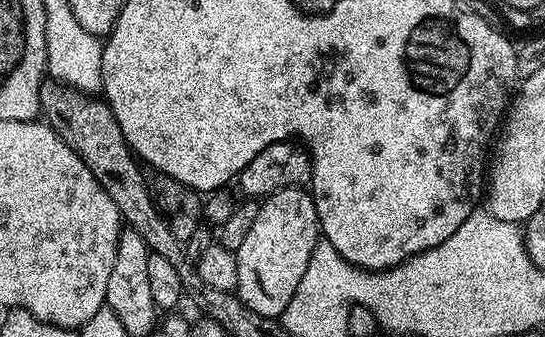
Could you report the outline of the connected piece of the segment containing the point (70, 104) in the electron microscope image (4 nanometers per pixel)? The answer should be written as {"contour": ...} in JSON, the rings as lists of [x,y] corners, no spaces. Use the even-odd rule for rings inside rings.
{"contour":[[[56,81],[43,82],[38,96],[41,118],[49,123],[61,140],[88,165],[89,171],[112,199],[129,230],[139,233],[140,237],[144,238],[151,254],[165,258],[176,269],[180,276],[183,298],[198,307],[203,316],[211,319],[214,312],[220,311],[221,292],[204,287],[199,279],[197,266],[191,260],[187,261],[181,240],[173,237],[172,231],[168,229],[167,223],[151,200],[143,168],[127,145],[123,130],[120,129],[115,114],[105,100],[63,87]]]}

